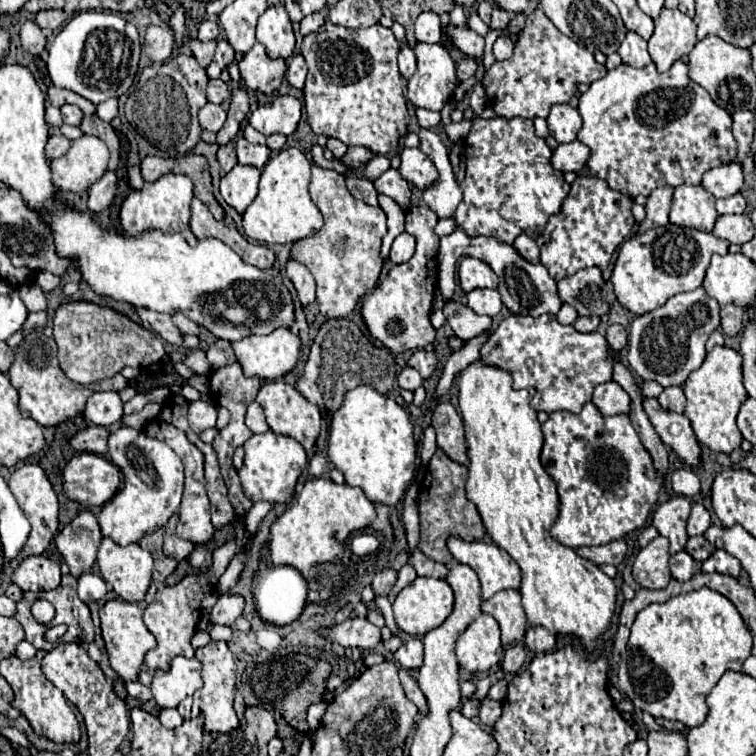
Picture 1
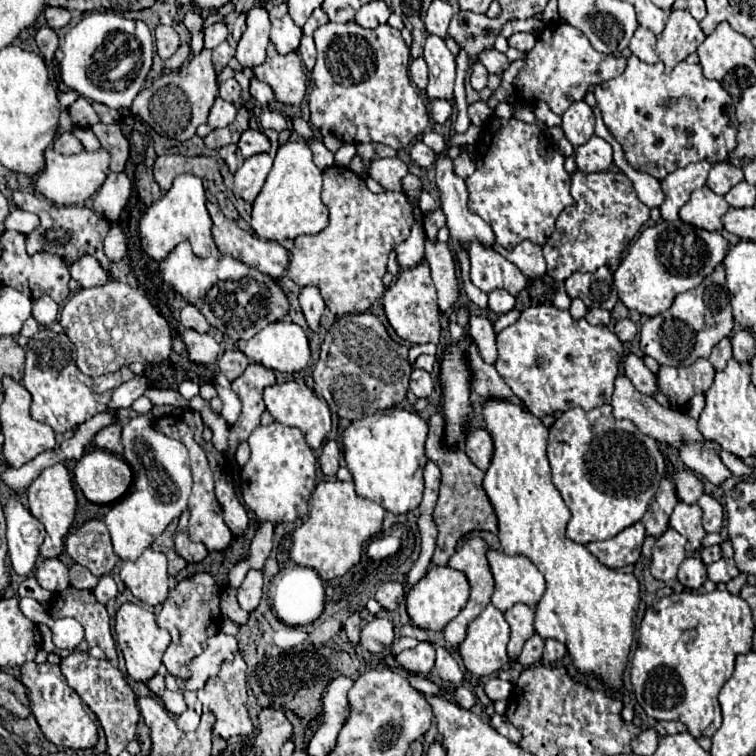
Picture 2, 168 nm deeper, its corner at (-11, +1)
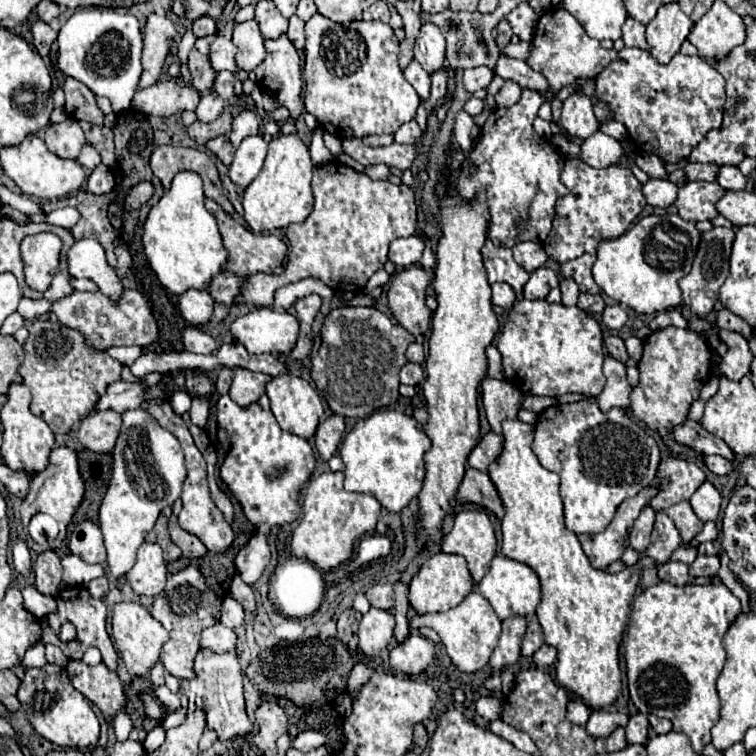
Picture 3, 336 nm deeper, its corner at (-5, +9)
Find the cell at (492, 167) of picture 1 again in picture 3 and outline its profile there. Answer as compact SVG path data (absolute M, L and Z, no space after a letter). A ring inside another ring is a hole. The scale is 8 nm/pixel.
M523 90L521 100L515 106L495 108L481 128L479 142L469 152L469 160L473 164L463 164L459 173L457 185L467 202L477 204L479 196L476 192L479 190L484 190L486 194L489 210L487 234L493 244L497 244L497 240L507 248L511 248L517 240L541 244L547 238L555 216L555 200L569 192L559 180L563 168L561 156L549 140L541 138L533 130L533 120L537 118L543 102L545 98L535 90Z

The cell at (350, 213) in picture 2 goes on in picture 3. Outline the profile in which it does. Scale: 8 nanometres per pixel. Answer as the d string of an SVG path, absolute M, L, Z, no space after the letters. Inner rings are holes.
M331 160L315 166L313 196L315 196L315 206L309 218L303 224L291 224L285 230L289 238L289 256L287 256L285 272L281 276L269 276L269 274L251 276L245 292L241 294L241 302L253 306L273 306L277 288L299 282L303 278L317 278L337 292L361 292L367 286L371 274L383 268L383 264L387 262L389 244L395 238L411 236L417 226L417 208L415 208L413 190L409 186L405 184L397 186L391 184L389 180L375 182L367 174L359 174L339 160Z

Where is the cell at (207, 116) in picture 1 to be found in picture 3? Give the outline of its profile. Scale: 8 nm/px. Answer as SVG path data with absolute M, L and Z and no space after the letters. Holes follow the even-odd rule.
M209 92L209 94L205 94L205 96L201 98L195 114L197 114L197 118L199 118L201 122L213 122L213 120L217 120L217 118L221 116L223 106L225 106L223 98L217 96L217 92Z

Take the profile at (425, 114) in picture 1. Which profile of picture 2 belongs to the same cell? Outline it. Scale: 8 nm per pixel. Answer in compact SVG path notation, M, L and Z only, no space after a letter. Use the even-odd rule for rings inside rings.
M433 100L431 102L431 118L439 124L443 124L451 116L453 104L449 100Z

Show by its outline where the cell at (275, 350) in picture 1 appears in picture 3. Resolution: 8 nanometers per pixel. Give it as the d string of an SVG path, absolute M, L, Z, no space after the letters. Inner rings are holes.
M257 308L231 324L231 336L239 344L243 344L249 354L289 354L295 348L297 334L299 334L299 322L285 310Z

